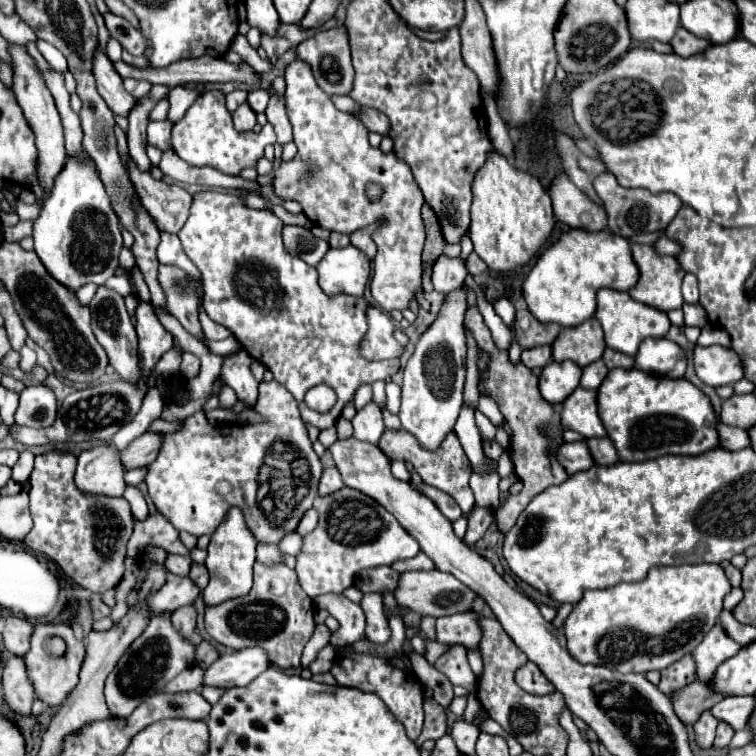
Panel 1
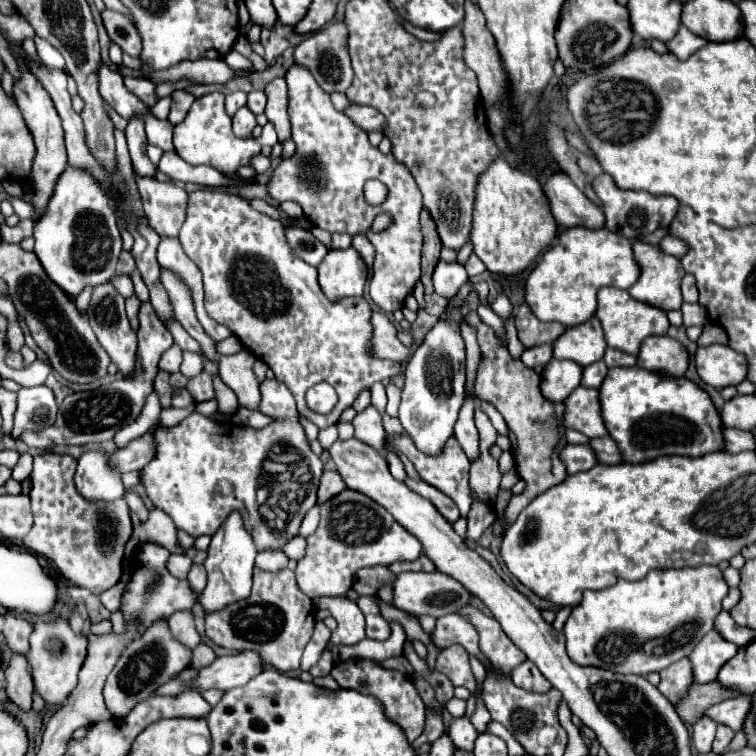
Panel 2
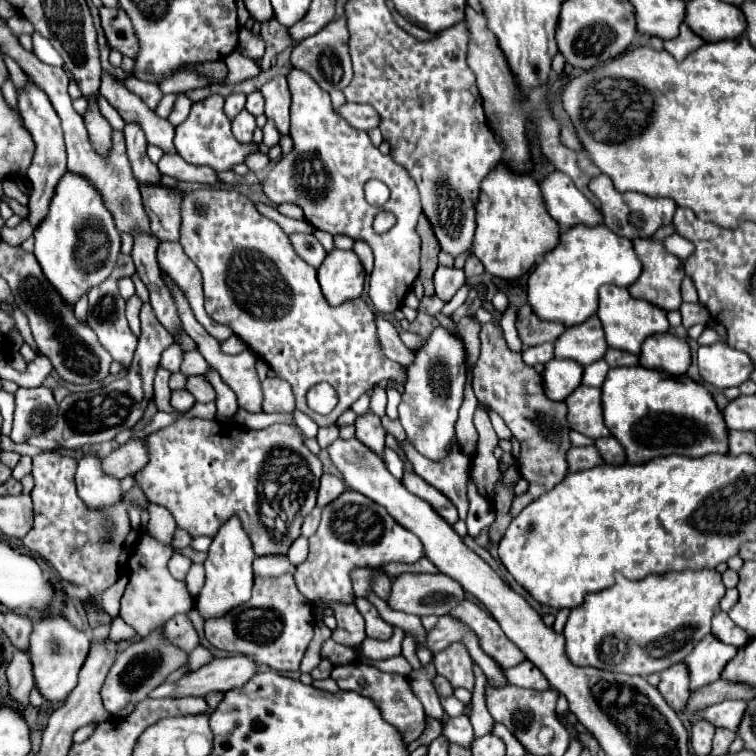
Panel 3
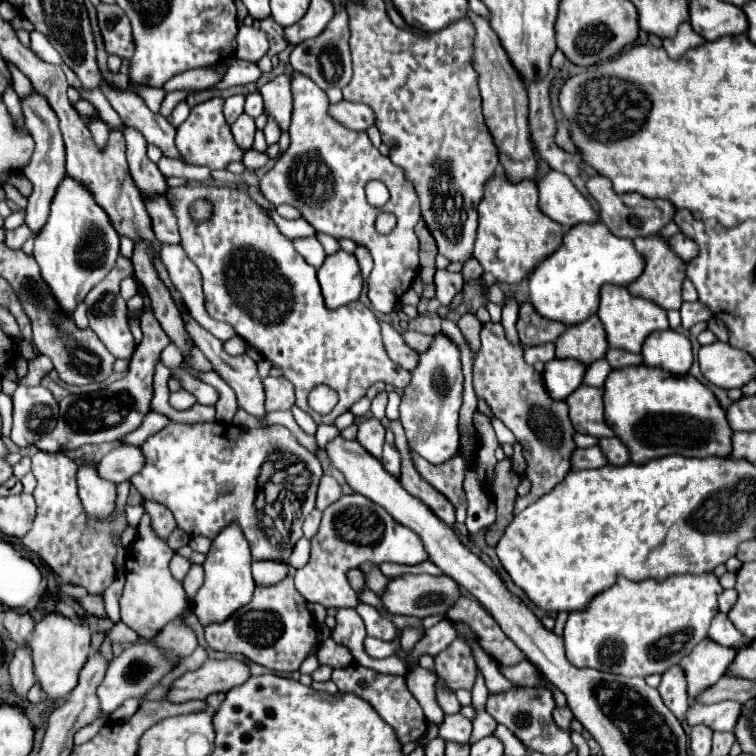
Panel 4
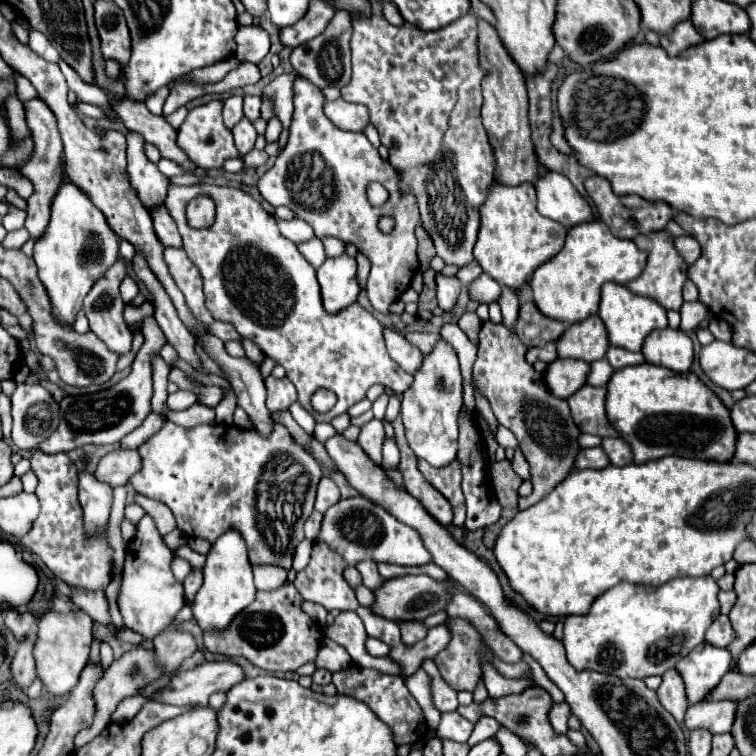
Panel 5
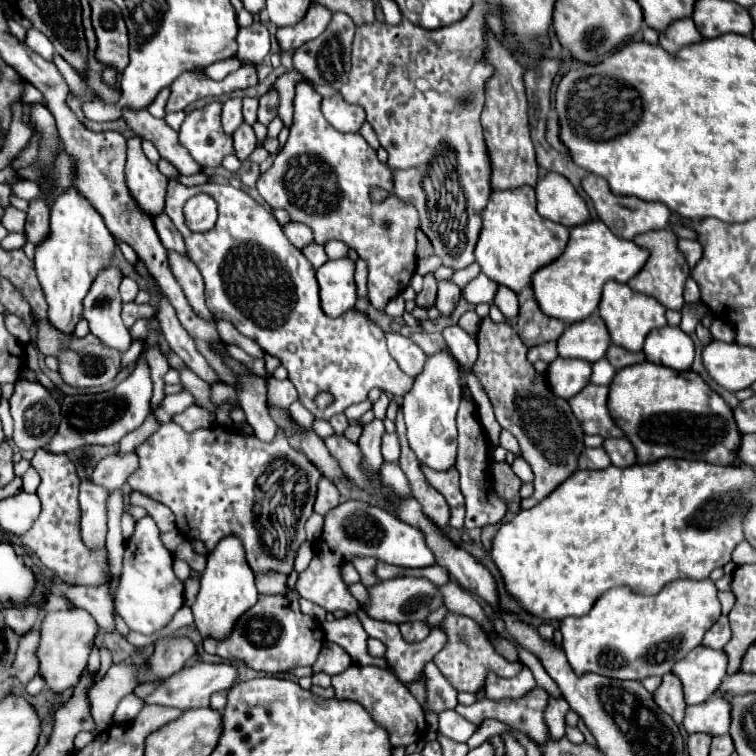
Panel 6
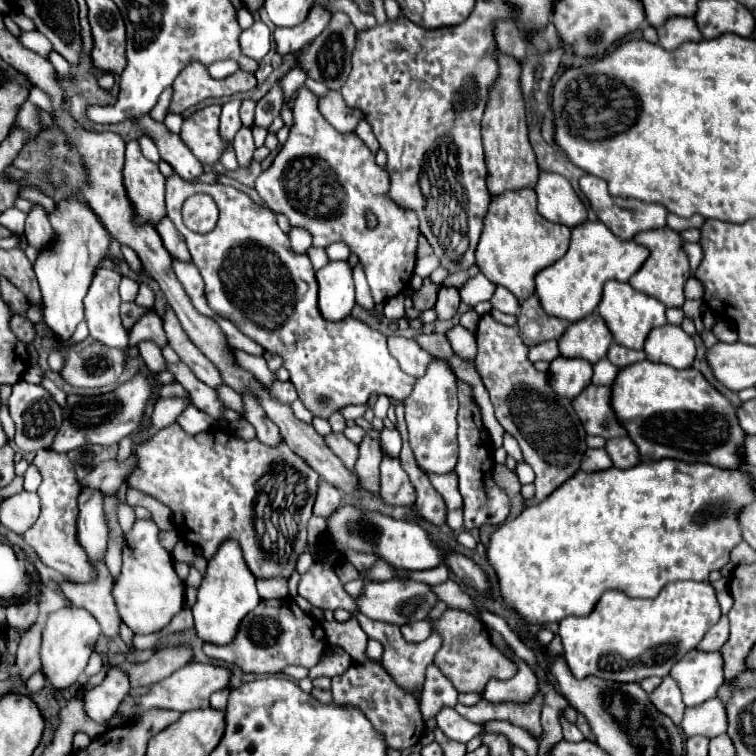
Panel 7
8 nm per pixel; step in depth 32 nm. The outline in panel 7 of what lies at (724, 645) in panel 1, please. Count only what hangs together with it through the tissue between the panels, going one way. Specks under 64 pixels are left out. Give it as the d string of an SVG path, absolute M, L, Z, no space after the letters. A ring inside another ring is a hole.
M692 650L684 660L672 666L670 676L678 682L682 702L692 708L716 696L718 686L724 682L724 662L720 652Z

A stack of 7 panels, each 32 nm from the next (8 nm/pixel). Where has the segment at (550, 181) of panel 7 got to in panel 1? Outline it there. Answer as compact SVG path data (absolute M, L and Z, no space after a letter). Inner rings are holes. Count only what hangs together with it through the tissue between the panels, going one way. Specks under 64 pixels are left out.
M558 174L550 186L548 194L552 198L554 218L572 228L584 228L590 232L606 230L606 212L602 206L592 202L584 192L580 192L566 174Z

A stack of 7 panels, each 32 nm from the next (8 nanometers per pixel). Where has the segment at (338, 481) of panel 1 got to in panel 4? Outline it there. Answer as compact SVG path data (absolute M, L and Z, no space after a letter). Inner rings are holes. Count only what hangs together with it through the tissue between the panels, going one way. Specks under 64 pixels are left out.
M322 476L320 486L318 486L318 500L316 500L316 508L324 510L330 504L334 504L338 498L342 496L342 488L340 484L332 478L332 476Z

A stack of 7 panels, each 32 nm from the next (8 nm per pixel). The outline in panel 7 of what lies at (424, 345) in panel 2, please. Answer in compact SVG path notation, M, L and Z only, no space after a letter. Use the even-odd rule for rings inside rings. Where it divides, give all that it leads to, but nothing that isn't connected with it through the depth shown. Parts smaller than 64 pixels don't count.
M436 358L426 374L416 380L416 386L408 400L404 402L406 408L406 424L410 434L410 448L418 466L426 474L448 474L454 472L458 460L458 444L456 444L456 414L458 414L458 394L456 394L456 374L452 366Z

